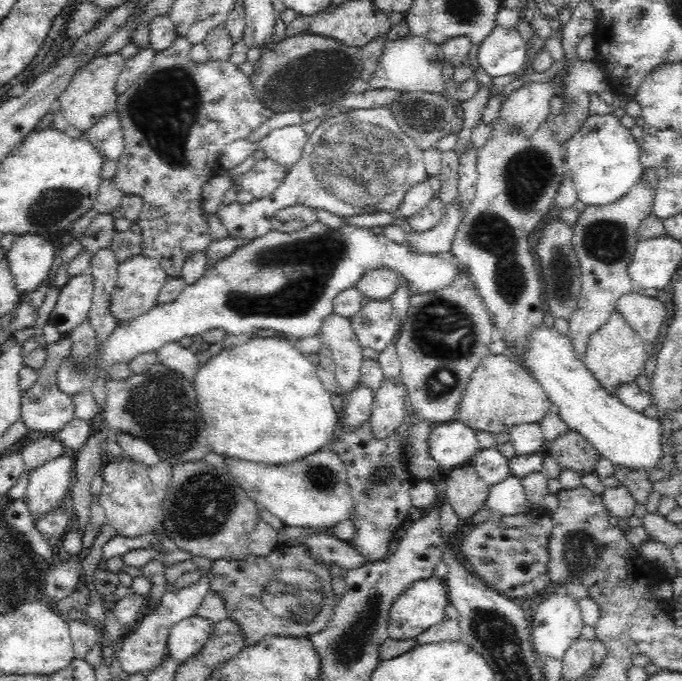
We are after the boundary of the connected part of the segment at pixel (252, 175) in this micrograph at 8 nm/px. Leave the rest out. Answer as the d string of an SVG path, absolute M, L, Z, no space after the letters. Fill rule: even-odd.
M269 158L260 159L242 177L242 190L252 192L254 198L268 196L285 177L285 170L277 167Z

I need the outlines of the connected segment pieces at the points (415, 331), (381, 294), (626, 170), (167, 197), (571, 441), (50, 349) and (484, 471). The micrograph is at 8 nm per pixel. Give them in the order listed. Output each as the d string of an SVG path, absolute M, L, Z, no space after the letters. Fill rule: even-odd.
M463 268L463 278L453 287L430 294L414 292L397 342L401 377L408 389L408 403L419 417L443 423L458 417L464 392L480 361L490 354L492 315L482 303L473 280Z
M387 268L378 269L367 273L367 276L355 286L368 300L388 300L398 290L398 286L402 285L396 273Z
M612 113L586 115L564 147L567 172L578 200L584 206L605 207L614 204L639 184L643 177L641 148L630 130L622 127L618 117Z
M178 37L174 40L174 44L170 48L166 48L160 55L155 56L154 63L142 73L131 87L117 98L118 116L122 119L122 128L125 135L125 148L121 152L117 162L117 170L115 174L116 181L120 183L122 190L128 195L138 195L143 200L140 216L136 222L142 227L142 254L148 258L157 260L162 268L168 273L168 276L178 278L182 274L182 268L186 260L198 254L208 254L210 244L215 240L210 235L210 226L206 216L202 213L201 196L202 190L214 175L220 173L220 166L218 160L219 152L230 142L238 139L246 139L251 131L257 129L263 122L266 122L269 117L272 117L274 112L270 109L270 105L262 99L258 89L253 82L253 76L246 74L244 70L240 70L234 66L230 61L214 61L209 60L204 64L197 64L193 62L190 57L191 42L187 37Z
M573 431L548 444L545 449L562 469L576 470L583 475L593 473L596 469L595 462L599 456L593 446Z
M64 333L57 342L46 345L44 347L46 360L42 368L36 371L38 374L37 380L32 388L22 392L21 418L26 422L29 430L46 431L56 434L76 417L76 405L74 405L72 398L56 390L54 384L52 384L52 380L54 380L54 378L52 378L52 372L54 372L54 368L56 368L56 364L58 364L58 359L71 353L72 342L74 342L72 334Z
M508 441L499 448L492 446L479 449L471 463L480 479L489 487L493 487L512 475L509 470L509 458L514 455L516 454L513 444Z

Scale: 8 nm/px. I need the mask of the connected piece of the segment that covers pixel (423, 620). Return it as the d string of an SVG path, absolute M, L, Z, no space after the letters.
M432 576L411 584L392 604L387 636L396 640L412 639L431 626L446 620L446 606L450 604L447 585Z

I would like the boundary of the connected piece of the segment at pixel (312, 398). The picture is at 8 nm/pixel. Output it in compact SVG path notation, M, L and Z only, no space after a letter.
M274 336L260 340L253 337L240 346L223 348L218 356L201 365L193 386L208 442L223 457L266 467L286 466L328 449L339 432L340 415L332 404L330 391L318 376L317 366L288 342Z

